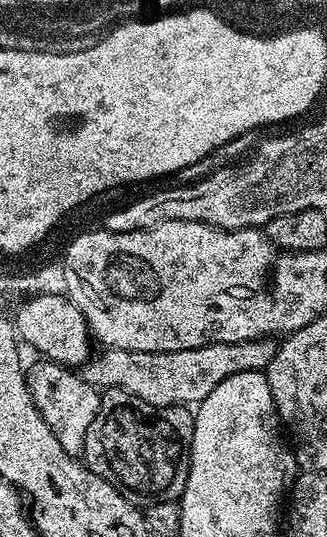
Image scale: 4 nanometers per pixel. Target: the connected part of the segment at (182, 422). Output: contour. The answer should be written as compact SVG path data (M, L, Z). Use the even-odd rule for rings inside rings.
M123 388L106 389L100 395L99 404L135 404L135 408L127 408L127 412L119 416L119 424L131 424L127 432L119 432L119 444L107 444L107 440L103 440L103 436L107 436L107 424L115 424L115 420L111 420L111 416L107 416L107 420L93 418L85 434L85 446L81 453L81 459L87 468L93 470L93 474L105 478L105 482L109 482L109 486L116 488L130 504L146 506L157 502L178 501L185 490L185 482L189 478L191 443L195 429L194 411L187 406L158 408L129 394Z

